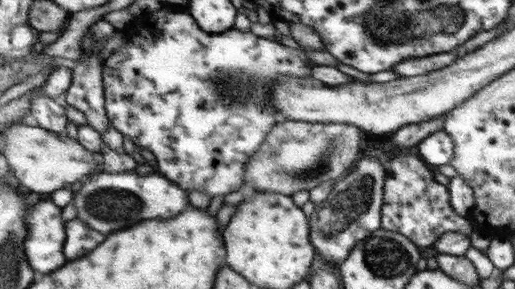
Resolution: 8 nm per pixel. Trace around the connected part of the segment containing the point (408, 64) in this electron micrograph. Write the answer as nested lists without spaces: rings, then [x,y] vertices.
[[[452,50],[446,53],[428,55],[426,57],[412,57],[405,59],[402,63],[395,65],[393,71],[398,73],[401,78],[416,77],[419,75],[428,75],[433,71],[444,69],[458,61],[458,53]]]

